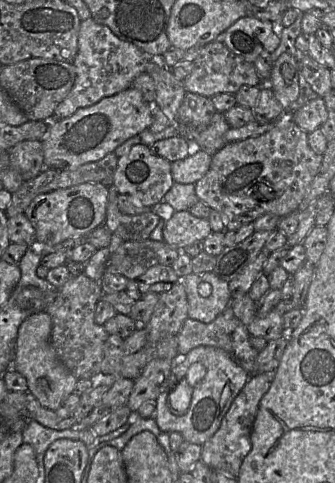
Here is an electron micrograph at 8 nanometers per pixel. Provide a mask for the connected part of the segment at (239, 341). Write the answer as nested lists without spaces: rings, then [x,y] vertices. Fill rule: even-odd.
[[[228,306],[209,324],[187,318],[177,334],[178,353],[179,356],[185,357],[189,351],[199,346],[212,346],[220,348],[226,351],[239,366],[251,375],[256,372],[256,360],[259,352],[250,345],[250,336],[251,335],[245,325],[234,315],[232,309]]]

